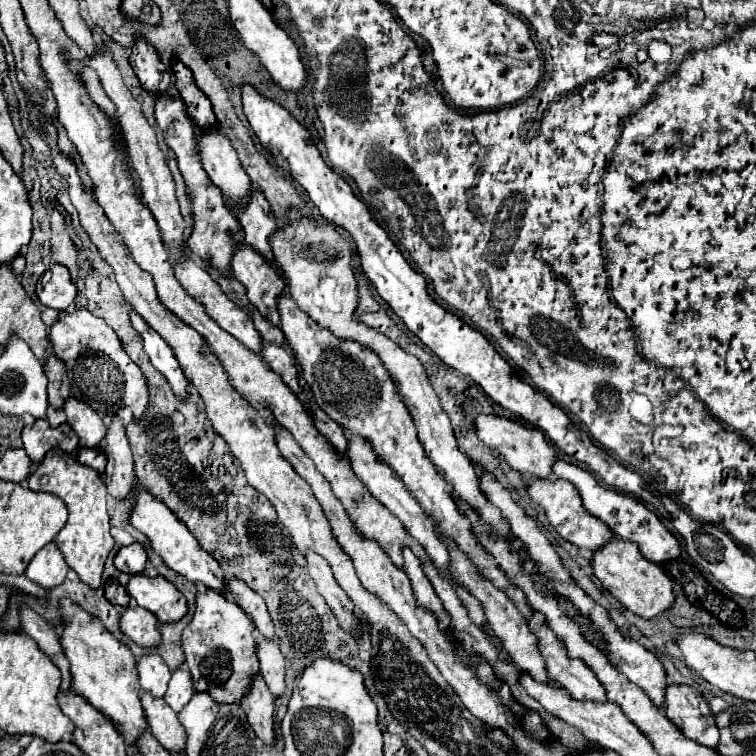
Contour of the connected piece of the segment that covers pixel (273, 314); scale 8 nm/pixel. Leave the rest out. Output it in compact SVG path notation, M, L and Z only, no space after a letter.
M244 241L236 247L232 261L230 261L232 275L246 287L248 301L264 315L270 323L278 325L280 315L278 315L278 297L282 297L286 283L278 275L278 271L262 259L262 255L246 245Z

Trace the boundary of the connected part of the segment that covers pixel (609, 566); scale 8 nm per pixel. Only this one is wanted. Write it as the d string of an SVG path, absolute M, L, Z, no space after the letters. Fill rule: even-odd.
M612 539L606 547L594 553L594 575L602 581L602 585L632 613L640 615L642 619L652 619L674 605L674 589L670 577L664 569L656 563L644 559L636 547L636 543Z

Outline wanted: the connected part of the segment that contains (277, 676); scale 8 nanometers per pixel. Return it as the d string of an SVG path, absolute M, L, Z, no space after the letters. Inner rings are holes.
M264 639L264 641L258 643L256 655L260 659L260 675L264 677L268 689L272 691L272 695L280 697L286 689L286 685L284 685L286 665L284 665L284 657L282 657L278 645L274 641Z

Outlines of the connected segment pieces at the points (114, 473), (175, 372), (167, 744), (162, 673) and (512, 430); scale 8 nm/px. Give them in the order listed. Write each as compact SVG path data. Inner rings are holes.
M120 417L112 419L112 427L108 429L106 437L104 437L104 453L108 457L108 473L110 477L106 479L106 487L108 493L122 501L132 493L132 487L136 483L136 475L134 475L134 463L132 463L132 453L130 453L130 445L124 433L124 425Z
M130 311L130 321L132 327L140 333L144 341L144 351L150 357L152 365L168 379L176 395L186 395L186 377L180 371L180 365L176 363L176 357L172 355L168 343L164 343L164 339L160 339L160 335L156 335L156 331L152 331L152 327L148 327L148 323L136 311Z
M140 695L142 707L156 741L170 753L184 753L186 731L180 725L176 713L164 703L164 699L152 699L152 695Z
M144 655L138 663L138 675L144 691L152 693L154 697L164 697L172 673L158 655Z
M480 415L476 419L476 433L478 439L484 441L488 447L498 451L504 461L514 469L520 471L522 475L532 475L538 479L548 479L552 473L552 465L558 461L556 449L546 441L544 433L532 427L526 427L522 423L504 419L504 417L494 417L494 415Z

